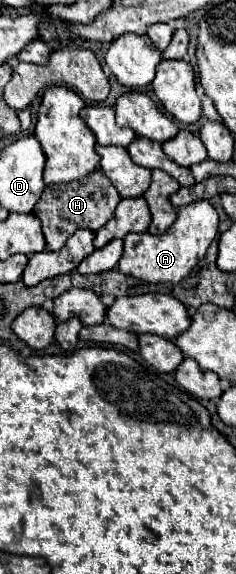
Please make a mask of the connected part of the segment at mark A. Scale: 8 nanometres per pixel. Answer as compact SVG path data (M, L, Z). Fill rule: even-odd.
M195 201L177 211L177 219L171 229L167 229L161 235L151 233L129 233L125 241L123 257L119 259L119 269L125 275L137 277L147 283L179 283L185 279L191 269L199 263L199 259L205 257L207 247L217 235L219 227L219 215L215 207L207 201Z

